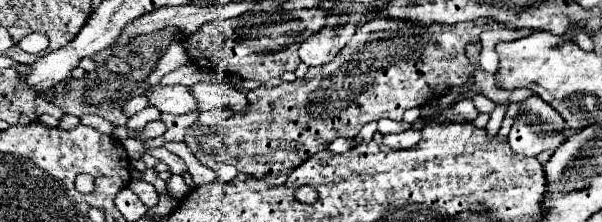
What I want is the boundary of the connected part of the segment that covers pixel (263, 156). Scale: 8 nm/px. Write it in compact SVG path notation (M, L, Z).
M388 18L366 22L356 28L352 40L330 64L310 68L302 80L260 86L248 92L252 110L228 120L220 152L206 156L196 144L200 134L220 130L218 126L206 128L192 124L186 130L184 144L202 164L214 170L218 170L220 164L232 164L242 174L268 178L272 186L280 186L284 180L272 180L272 172L290 172L312 154L326 150L336 138L356 138L362 126L372 120L402 120L406 110L422 108L432 100L436 102L450 88L462 86L474 72L474 64L468 60L464 48L488 28L502 28L502 24L432 24L422 30L420 26L414 28Z

